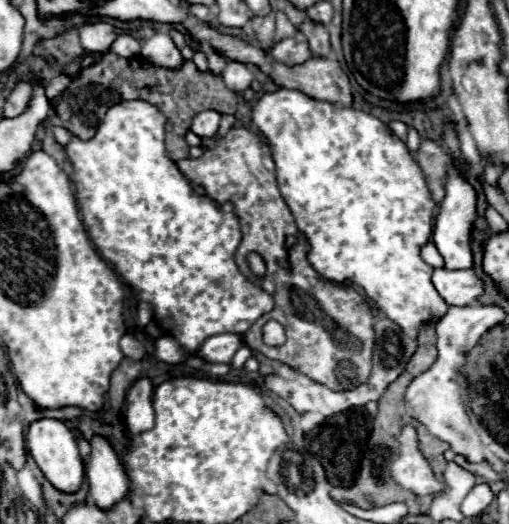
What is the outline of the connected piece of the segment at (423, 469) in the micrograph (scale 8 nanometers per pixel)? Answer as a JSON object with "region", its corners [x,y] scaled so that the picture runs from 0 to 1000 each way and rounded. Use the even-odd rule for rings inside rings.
{"region":[[[798,813],[790,828],[782,832],[786,866],[770,882],[770,912],[798,935],[813,943],[857,943],[872,931],[868,920],[861,920],[837,882],[837,874],[821,859],[817,821],[809,813]]]}

